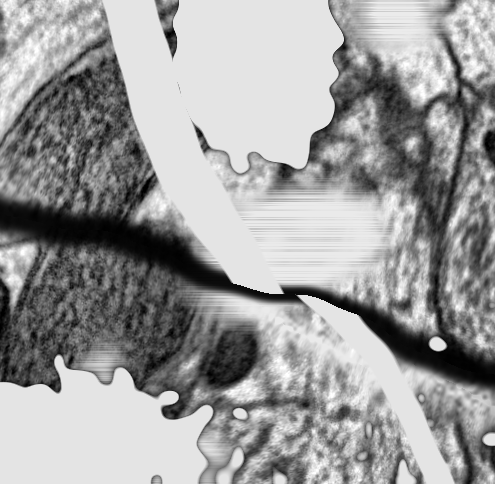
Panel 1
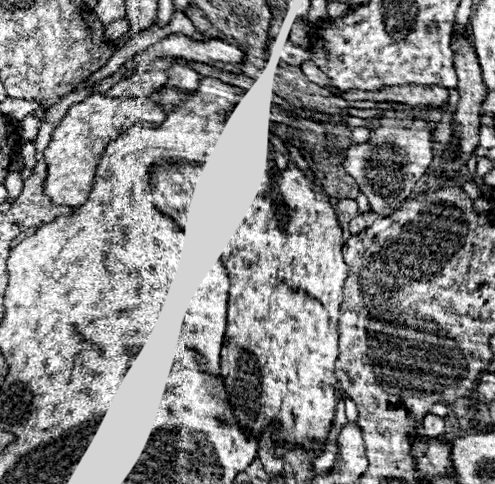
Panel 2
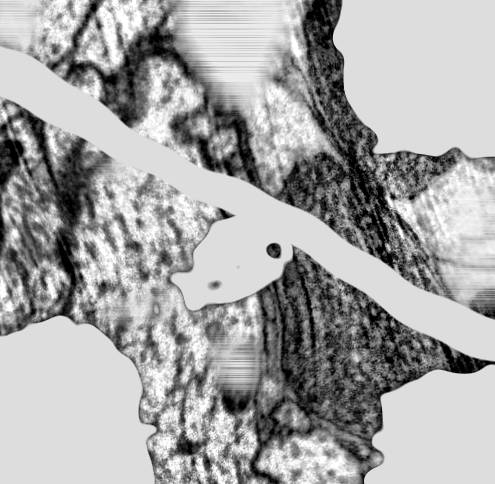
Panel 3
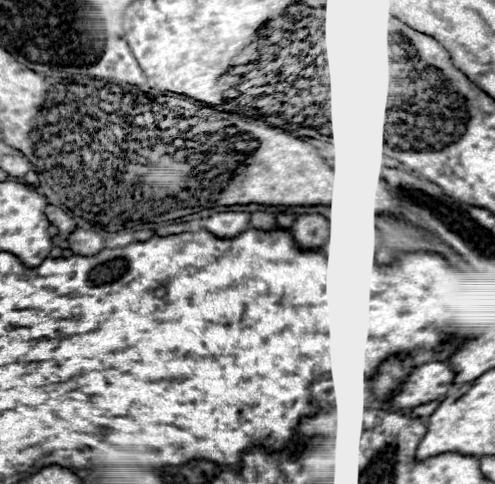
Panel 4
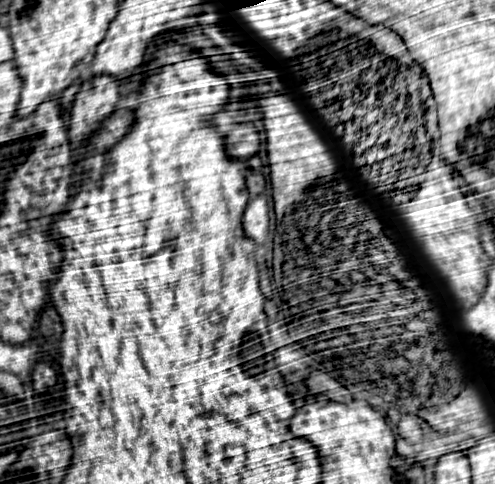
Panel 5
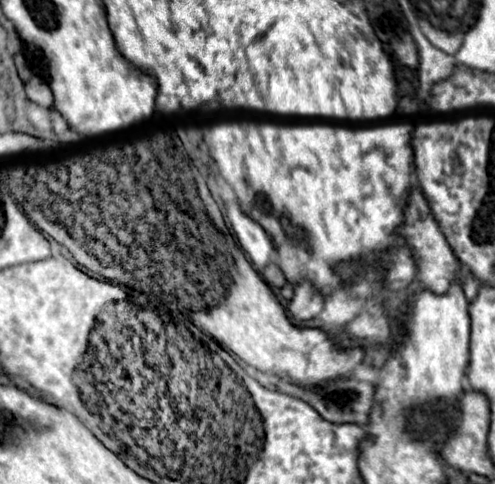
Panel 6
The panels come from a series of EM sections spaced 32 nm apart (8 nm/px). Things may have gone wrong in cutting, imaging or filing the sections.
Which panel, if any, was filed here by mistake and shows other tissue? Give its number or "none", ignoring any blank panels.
2

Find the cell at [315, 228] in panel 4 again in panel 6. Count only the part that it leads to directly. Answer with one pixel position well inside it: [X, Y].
[307, 302]

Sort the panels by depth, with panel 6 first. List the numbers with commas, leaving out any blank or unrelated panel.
6, 1, 3, 5, 4

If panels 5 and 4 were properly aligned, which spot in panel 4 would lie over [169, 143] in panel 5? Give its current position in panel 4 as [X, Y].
[319, 313]

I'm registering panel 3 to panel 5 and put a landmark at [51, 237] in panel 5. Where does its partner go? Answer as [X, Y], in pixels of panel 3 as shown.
[57, 264]

